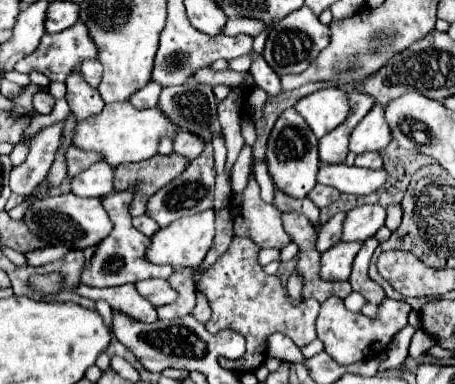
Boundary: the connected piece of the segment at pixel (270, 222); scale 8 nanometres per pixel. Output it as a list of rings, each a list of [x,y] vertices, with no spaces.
[[[253,176],[249,178],[243,194],[237,196],[237,202],[233,202],[231,212],[235,212],[235,236],[247,236],[259,244],[259,248],[271,246],[277,250],[283,250],[291,242],[283,230],[281,212],[261,200],[259,184],[253,180]]]

